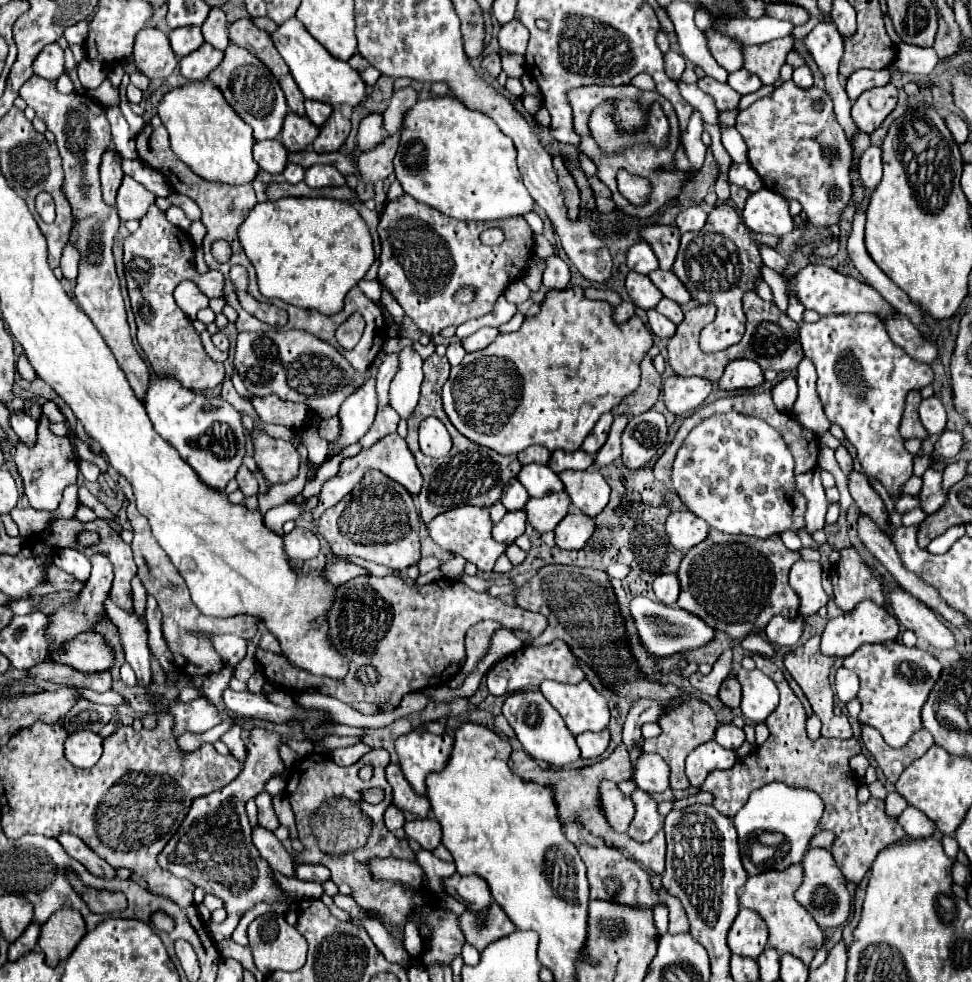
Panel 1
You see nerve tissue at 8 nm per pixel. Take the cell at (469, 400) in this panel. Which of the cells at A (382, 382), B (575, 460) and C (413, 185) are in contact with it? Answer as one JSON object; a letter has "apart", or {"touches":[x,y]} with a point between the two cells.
{"A":"apart","B":{"touches":[565,450]},"C":"apart"}

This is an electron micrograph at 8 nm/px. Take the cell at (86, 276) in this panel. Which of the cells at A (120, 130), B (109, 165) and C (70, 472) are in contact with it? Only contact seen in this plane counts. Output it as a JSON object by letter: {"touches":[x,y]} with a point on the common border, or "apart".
{"A":{"touches":[109,125]},"B":{"touches":[100,179]},"C":"apart"}

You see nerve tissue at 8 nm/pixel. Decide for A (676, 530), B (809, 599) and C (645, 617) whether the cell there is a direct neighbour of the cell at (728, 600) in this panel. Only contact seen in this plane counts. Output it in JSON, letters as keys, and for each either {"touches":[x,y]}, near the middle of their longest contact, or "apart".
{"A":{"touches":[699,543]},"B":{"touches":[793,588]},"C":{"touches":[698,616]}}

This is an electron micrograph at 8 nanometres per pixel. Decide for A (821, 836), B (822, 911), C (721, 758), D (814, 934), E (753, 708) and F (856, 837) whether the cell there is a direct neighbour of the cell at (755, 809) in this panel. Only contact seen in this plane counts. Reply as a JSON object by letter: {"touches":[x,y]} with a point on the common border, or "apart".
{"A":{"touches":[812,837]},"B":{"touches":[804,855]},"C":"apart","D":{"touches":[764,871]},"E":"apart","F":{"touches":[791,787]}}

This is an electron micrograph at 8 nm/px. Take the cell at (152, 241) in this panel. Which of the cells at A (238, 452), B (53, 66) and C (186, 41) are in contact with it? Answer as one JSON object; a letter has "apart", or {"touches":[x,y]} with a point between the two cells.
{"A":{"touches":[180,384]},"B":"apart","C":"apart"}

